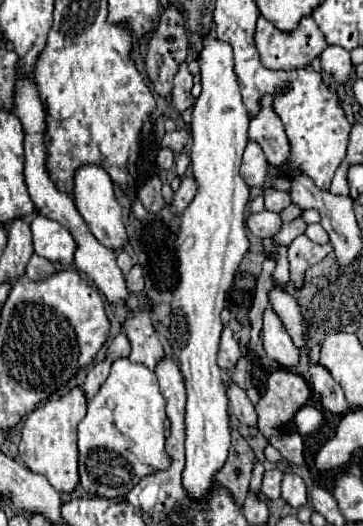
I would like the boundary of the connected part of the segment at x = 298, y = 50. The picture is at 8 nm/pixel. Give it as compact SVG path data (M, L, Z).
M258 17L258 23L256 23L256 49L260 53L260 61L264 67L268 69L282 69L282 71L292 71L292 69L302 69L302 67L308 67L316 57L320 57L320 53L328 47L318 25L314 25L314 19L312 17L304 17L298 25L296 31L292 33L284 33L280 29L276 29L270 21L266 21L264 17Z

